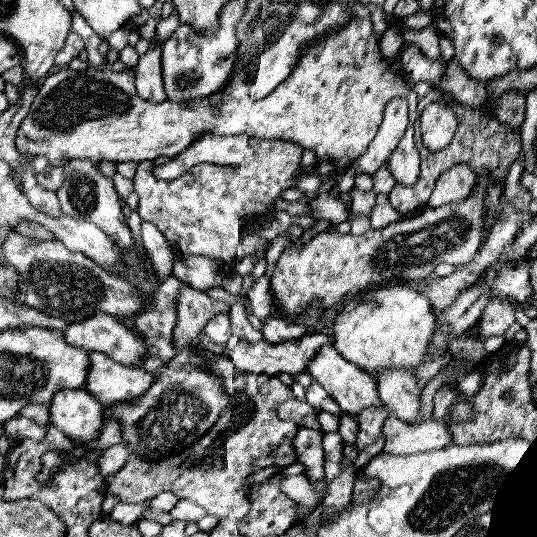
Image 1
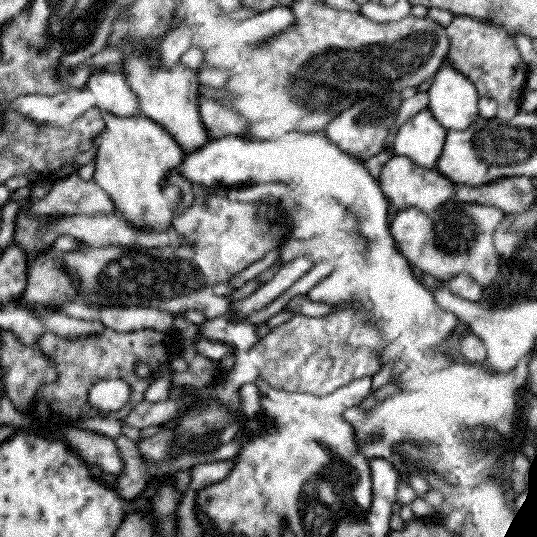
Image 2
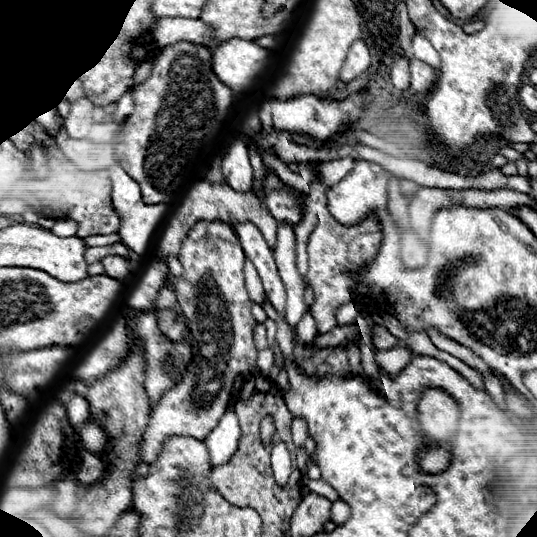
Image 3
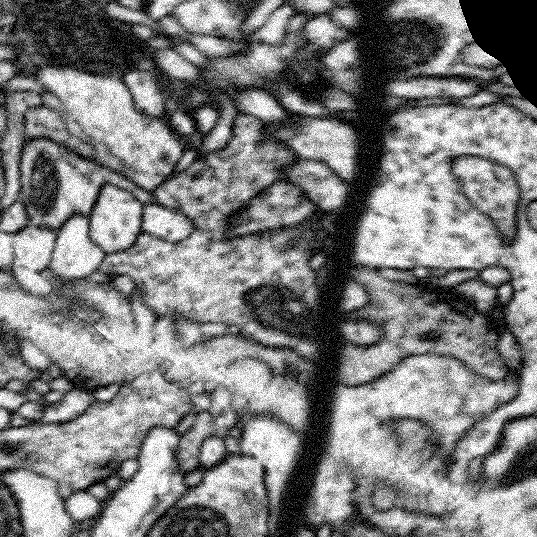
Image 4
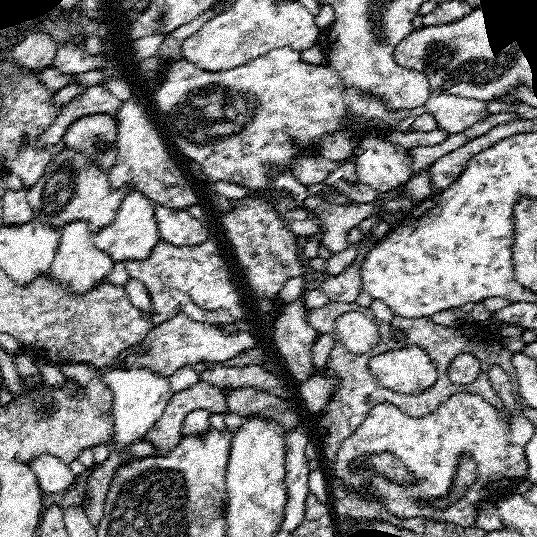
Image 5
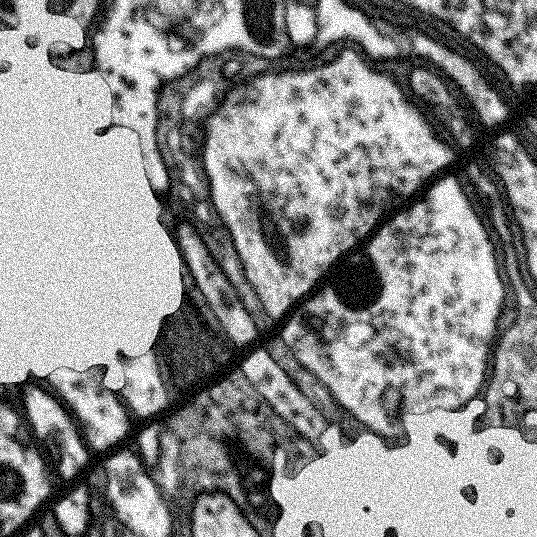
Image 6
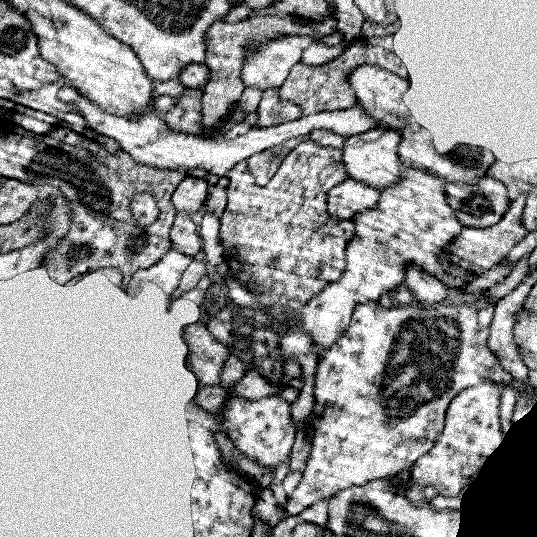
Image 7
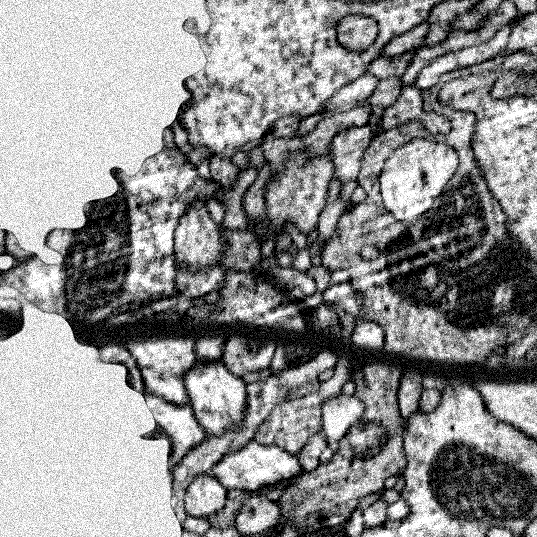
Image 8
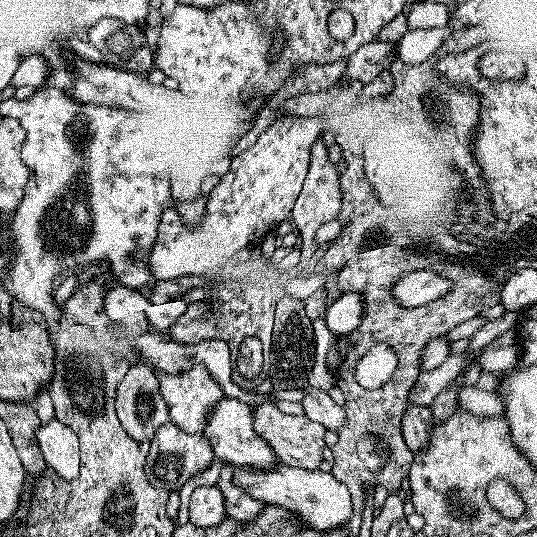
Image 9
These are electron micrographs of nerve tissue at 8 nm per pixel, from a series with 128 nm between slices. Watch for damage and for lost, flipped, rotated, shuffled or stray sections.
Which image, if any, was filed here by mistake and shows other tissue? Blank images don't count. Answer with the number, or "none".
6

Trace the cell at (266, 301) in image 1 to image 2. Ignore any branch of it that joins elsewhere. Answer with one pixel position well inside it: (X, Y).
(243, 276)

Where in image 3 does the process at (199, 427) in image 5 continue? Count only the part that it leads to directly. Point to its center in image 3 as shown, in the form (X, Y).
(115, 266)

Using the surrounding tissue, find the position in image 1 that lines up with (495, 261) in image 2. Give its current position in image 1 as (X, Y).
(21, 266)

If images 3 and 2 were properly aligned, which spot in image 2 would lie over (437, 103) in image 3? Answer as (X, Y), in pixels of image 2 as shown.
(454, 386)

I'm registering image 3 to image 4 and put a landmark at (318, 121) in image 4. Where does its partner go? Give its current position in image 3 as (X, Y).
(377, 220)

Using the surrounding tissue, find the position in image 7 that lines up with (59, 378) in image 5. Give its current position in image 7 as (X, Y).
(337, 37)

